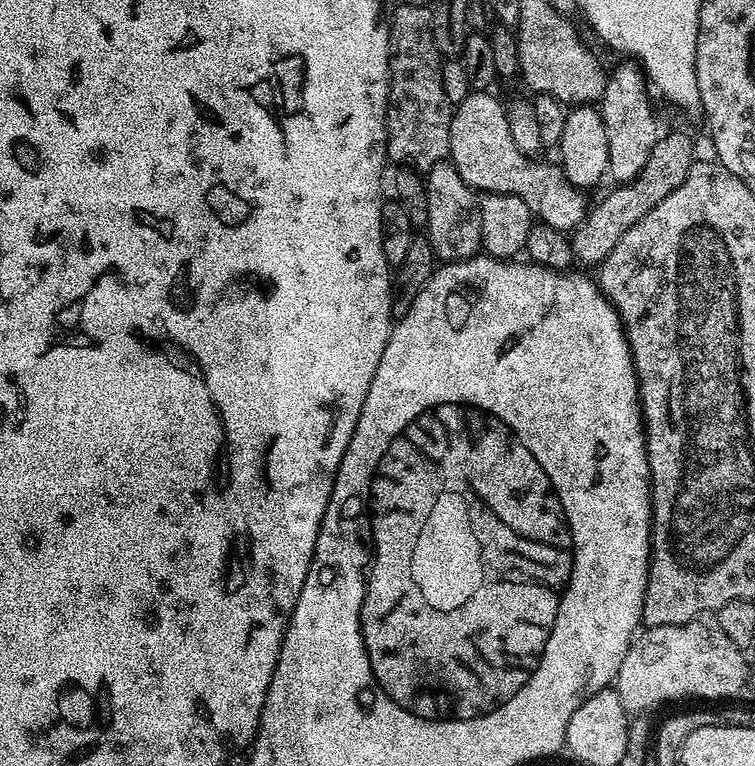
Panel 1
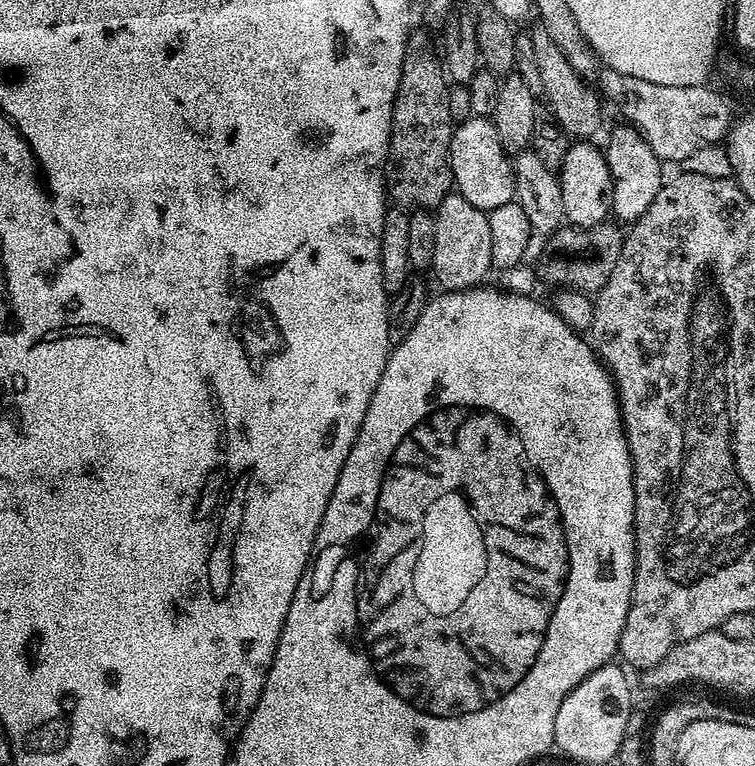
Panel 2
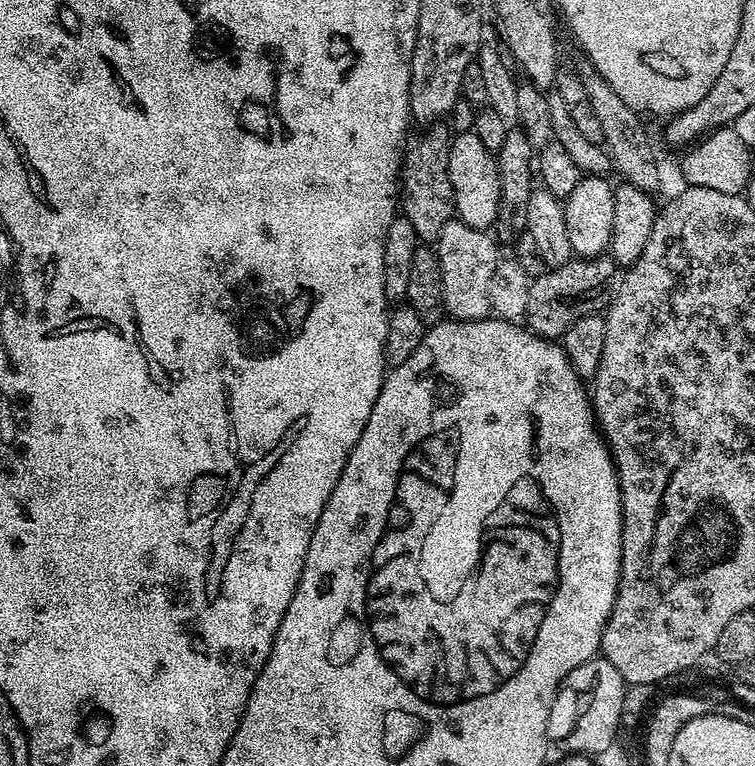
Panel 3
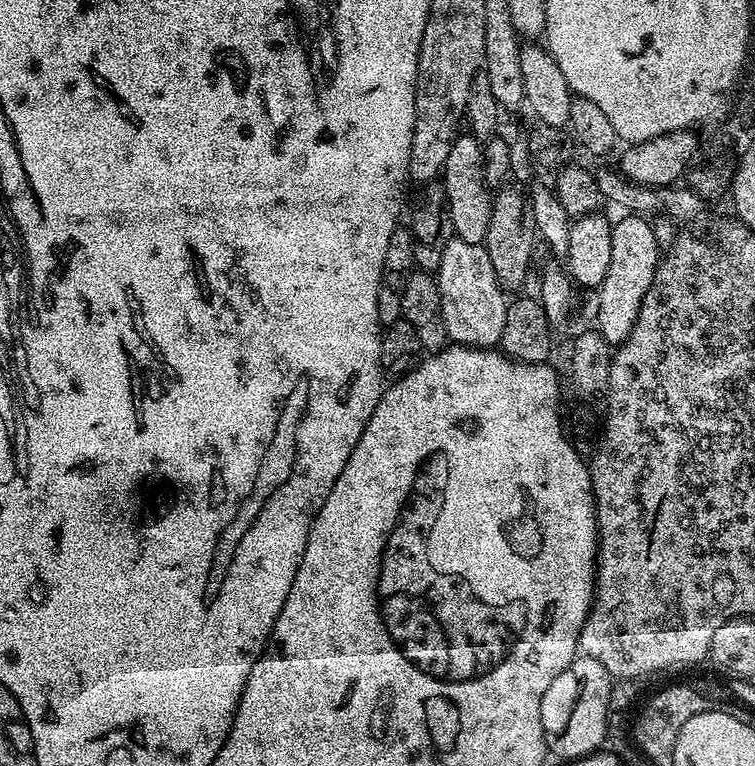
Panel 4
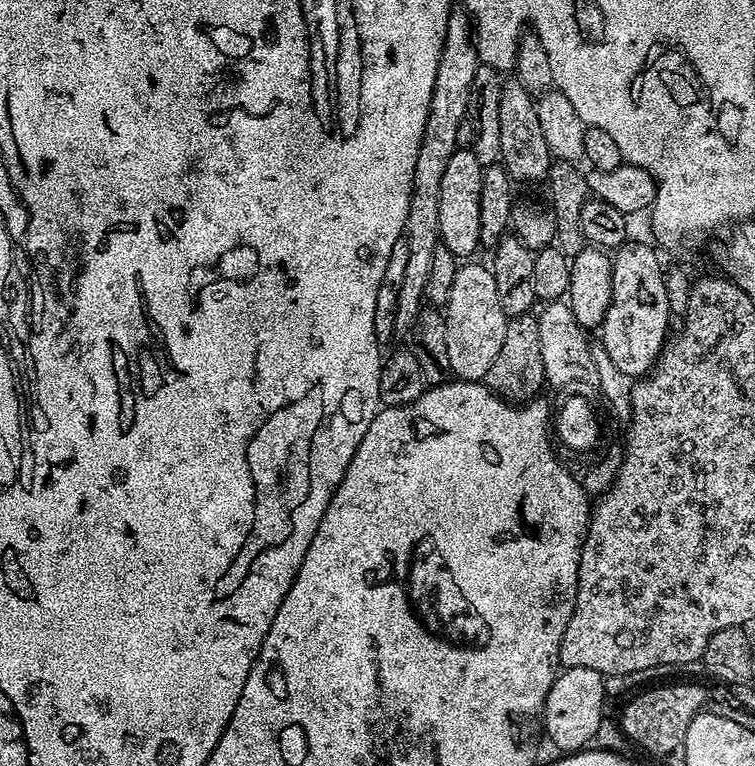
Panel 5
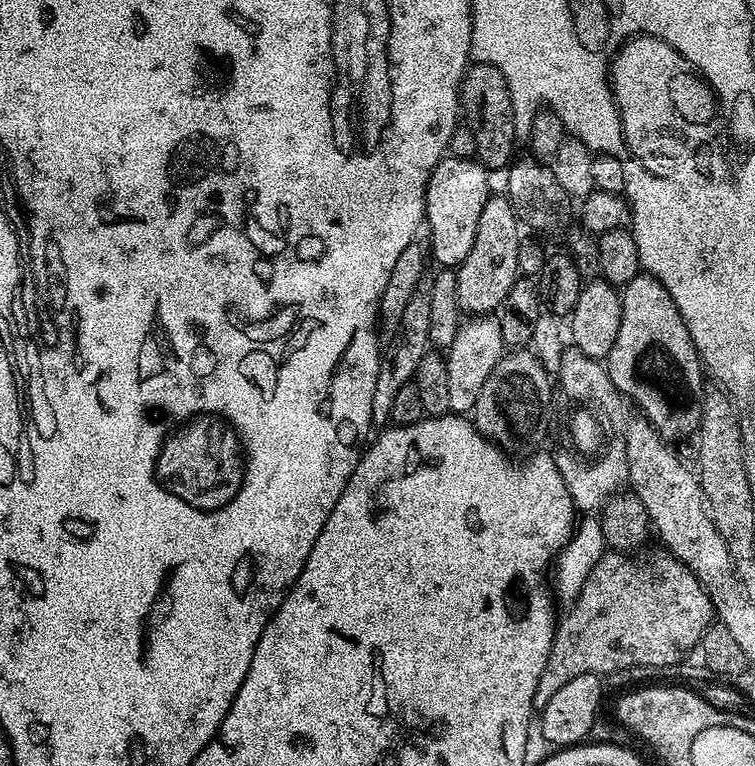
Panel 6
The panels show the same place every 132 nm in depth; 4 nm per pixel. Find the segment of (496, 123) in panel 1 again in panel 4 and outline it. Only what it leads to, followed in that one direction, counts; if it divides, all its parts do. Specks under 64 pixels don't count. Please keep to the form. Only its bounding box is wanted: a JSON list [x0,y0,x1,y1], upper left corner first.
[442,134,493,244]

